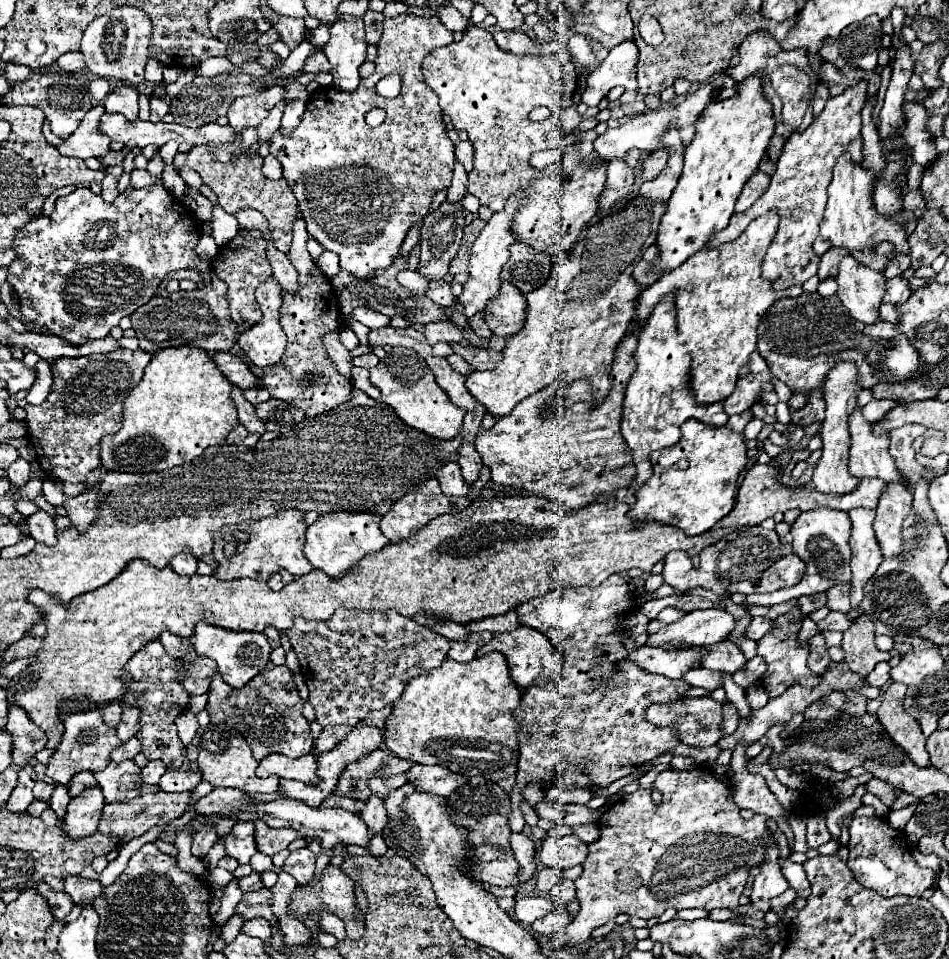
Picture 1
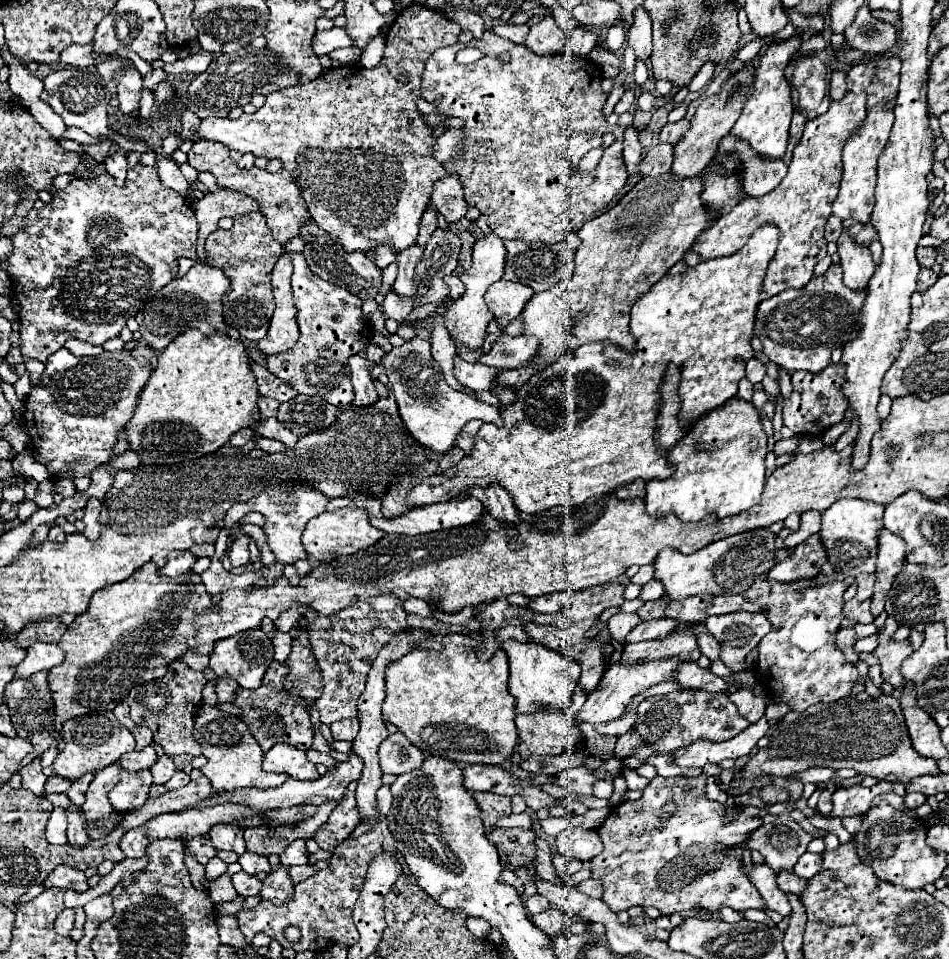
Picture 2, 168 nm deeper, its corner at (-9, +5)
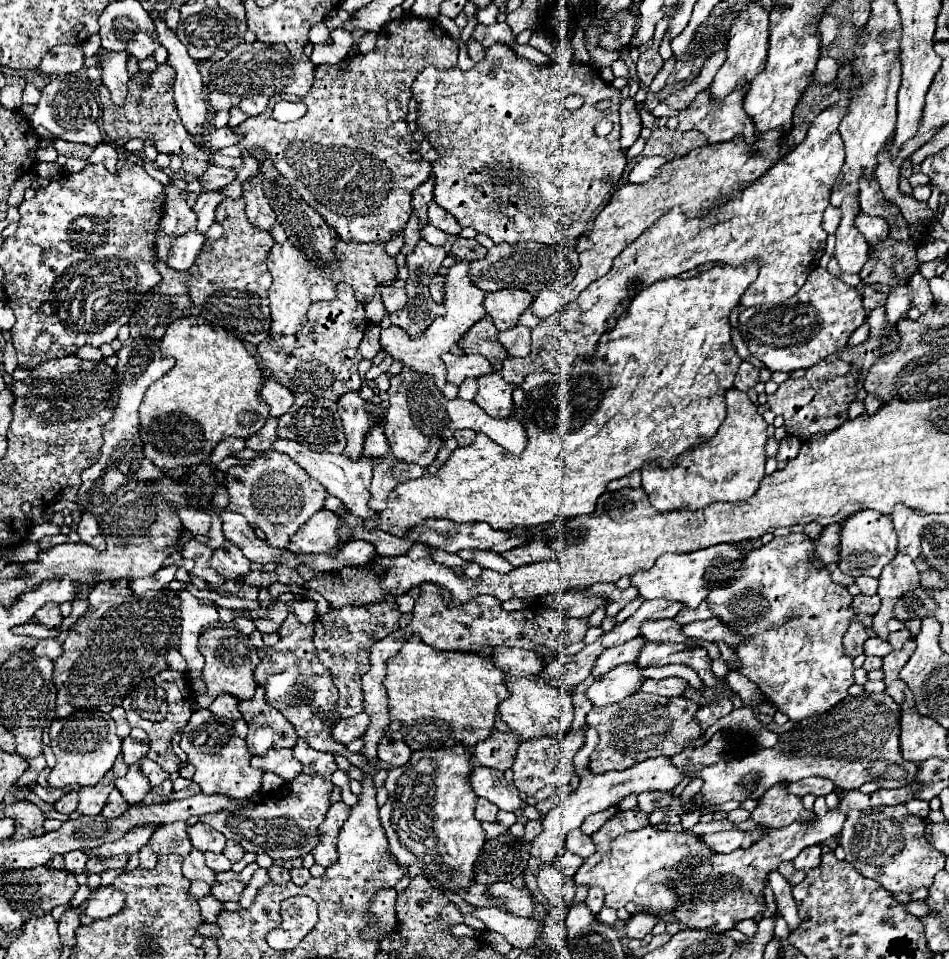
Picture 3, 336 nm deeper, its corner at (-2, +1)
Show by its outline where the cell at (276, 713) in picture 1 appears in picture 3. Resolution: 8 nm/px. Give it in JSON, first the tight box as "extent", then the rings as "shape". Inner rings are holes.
{"extent":[238,684,298,754],"shape":[[[262,684],[256,688],[256,696],[238,704],[242,718],[248,726],[248,750],[252,754],[264,754],[270,748],[294,748],[298,734],[290,722],[286,722],[278,710],[266,704]]]}

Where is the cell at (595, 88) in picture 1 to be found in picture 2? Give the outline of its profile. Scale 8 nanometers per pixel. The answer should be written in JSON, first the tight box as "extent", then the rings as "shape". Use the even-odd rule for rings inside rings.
{"extent":[627,6,651,60],"shape":[[[639,6],[635,10],[635,22],[631,24],[629,28],[629,34],[627,34],[627,44],[635,50],[635,56],[641,58],[641,60],[647,60],[651,56],[651,16],[649,12]]]}

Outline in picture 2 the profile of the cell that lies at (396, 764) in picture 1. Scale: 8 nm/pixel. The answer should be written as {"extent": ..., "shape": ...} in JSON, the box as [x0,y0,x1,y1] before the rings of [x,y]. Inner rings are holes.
{"extent":[313,784,361,854],"shape":[[[349,784],[339,806],[333,810],[329,820],[315,832],[313,840],[321,846],[321,850],[327,850],[333,854],[335,848],[355,830],[355,826],[361,824],[361,818],[357,814],[357,806],[355,806],[355,786],[357,784],[353,784],[353,786]]]}

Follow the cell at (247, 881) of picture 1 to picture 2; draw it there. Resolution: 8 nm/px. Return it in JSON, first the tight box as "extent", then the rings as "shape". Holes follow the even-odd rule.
{"extent":[231,870,261,898],"shape":[[[243,870],[237,872],[237,874],[233,874],[231,880],[233,880],[235,890],[237,890],[239,896],[243,896],[243,898],[255,896],[255,894],[259,894],[259,890],[261,890],[261,882],[259,882],[255,876],[251,876],[251,874],[243,872]]]}

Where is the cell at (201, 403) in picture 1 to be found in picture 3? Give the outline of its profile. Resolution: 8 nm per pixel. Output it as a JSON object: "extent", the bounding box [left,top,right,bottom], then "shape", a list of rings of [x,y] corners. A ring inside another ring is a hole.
{"extent":[140,318,268,470],"shape":[[[182,318],[168,326],[162,342],[162,356],[172,356],[176,366],[166,372],[158,382],[154,382],[144,402],[140,404],[140,438],[144,444],[144,456],[150,458],[160,470],[172,470],[178,466],[198,466],[208,460],[214,446],[228,438],[248,438],[256,434],[268,416],[268,404],[258,396],[262,384],[262,372],[256,358],[244,348],[240,340],[230,336],[224,328],[202,322],[202,318]]]}

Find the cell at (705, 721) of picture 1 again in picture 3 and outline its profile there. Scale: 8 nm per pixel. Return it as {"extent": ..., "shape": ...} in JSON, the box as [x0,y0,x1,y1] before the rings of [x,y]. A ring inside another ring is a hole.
{"extent":[586,692,702,774],"shape":[[[636,692],[618,704],[594,706],[586,716],[586,724],[592,726],[600,738],[590,754],[590,772],[604,774],[608,770],[626,770],[648,758],[674,756],[682,752],[686,742],[702,738],[702,726],[694,720],[698,708],[696,700],[684,696],[668,698],[646,692]]]}

